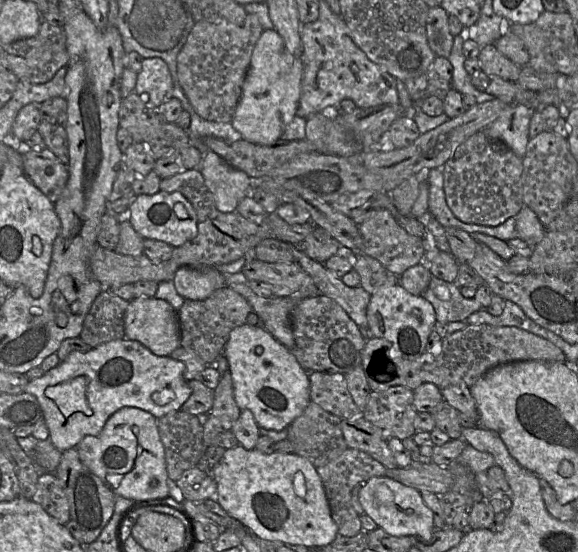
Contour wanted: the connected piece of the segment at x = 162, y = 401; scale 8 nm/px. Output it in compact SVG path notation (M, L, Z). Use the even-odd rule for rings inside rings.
M124 338L104 343L87 352L71 353L57 367L45 372L42 377L29 381L24 392L37 398L49 430L49 440L62 453L77 448L85 436L99 435L110 416L123 407L145 410L156 419L181 410L191 395L184 372L183 362L171 357L157 356L140 342Z

